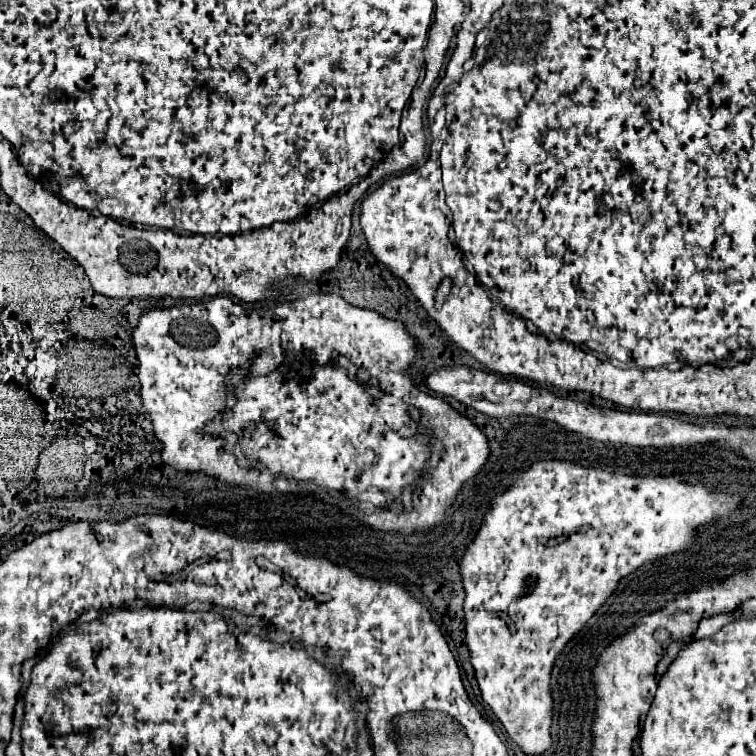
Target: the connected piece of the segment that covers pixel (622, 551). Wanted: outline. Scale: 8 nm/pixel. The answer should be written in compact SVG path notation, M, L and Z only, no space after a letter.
M563 461L533 463L533 467L529 471L525 471L521 475L521 479L517 479L515 485L507 493L503 493L491 501L491 509L485 515L479 535L473 541L473 545L469 545L469 549L461 561L461 575L463 575L463 585L465 585L465 605L463 605L465 607L465 633L467 633L465 639L467 639L467 647L471 651L471 663L475 667L475 679L479 683L483 701L493 709L493 713L499 717L499 721L507 729L509 737L527 755L541 755L551 743L549 729L551 729L553 699L549 695L549 675L551 675L553 661L555 661L557 653L563 649L563 645L591 619L591 613L595 613L595 609L599 609L599 605L603 605L603 601L615 591L617 581L623 575L627 575L627 573L635 571L637 567L651 563L663 555L687 549L691 545L693 531L699 525L713 523L713 517L721 517L725 513L735 511L739 507L739 503L741 503L739 495L713 493L699 485L687 485L687 483L679 481L677 477L637 479L637 477L629 477L629 475L613 475L613 473L599 471L599 469L585 469L581 465L563 463Z

